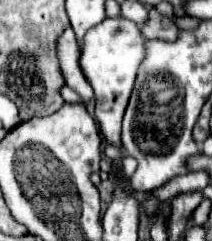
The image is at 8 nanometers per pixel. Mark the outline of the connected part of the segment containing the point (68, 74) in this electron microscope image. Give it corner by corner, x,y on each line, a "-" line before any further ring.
71,26
65,28
65,32
59,36
57,56
59,56
61,72
65,76
65,84
71,86
77,94
81,94
85,102
89,102
93,98
93,88
89,86
89,80
85,78
85,74
81,70
81,64
79,64
81,46
77,44

